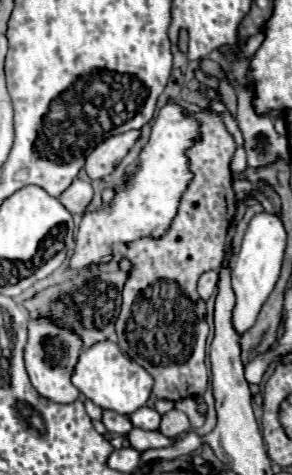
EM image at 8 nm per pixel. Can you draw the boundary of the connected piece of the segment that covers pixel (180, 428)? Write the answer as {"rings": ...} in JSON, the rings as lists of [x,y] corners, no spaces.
{"rings":[[[170,409],[168,413],[162,415],[162,421],[160,421],[160,427],[158,431],[170,439],[176,439],[180,435],[184,435],[184,432],[190,431],[190,421],[188,417],[178,411],[178,409]]]}

